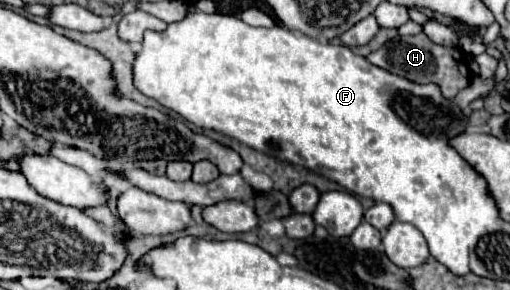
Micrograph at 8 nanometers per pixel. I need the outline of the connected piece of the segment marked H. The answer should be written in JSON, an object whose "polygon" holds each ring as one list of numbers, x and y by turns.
{"polygon":[[423,32,415,34,415,36,397,36,393,40,389,40,387,44,383,44,379,50,371,52,367,56,367,60,379,68,385,68,393,74,409,78,411,82,417,82,417,84,435,82,441,86,441,92,449,100,453,100,457,96,457,92,463,90,465,86,469,86,469,82,471,82,471,74,469,74,463,52,459,48,439,46,439,44,431,42]]}

